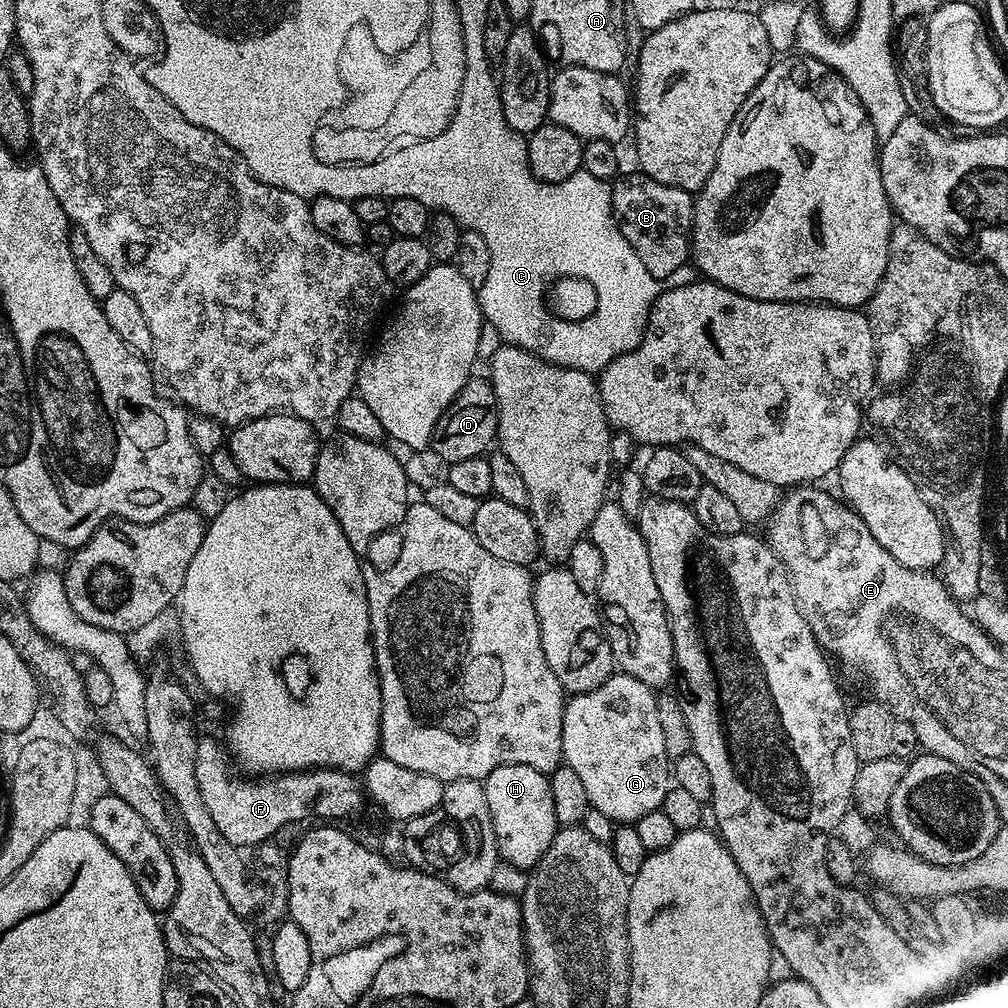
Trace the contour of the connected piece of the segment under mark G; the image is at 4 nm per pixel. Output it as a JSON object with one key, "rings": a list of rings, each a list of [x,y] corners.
{"rings":[[[613,674],[593,692],[577,692],[564,705],[561,718],[560,750],[563,763],[582,782],[591,807],[613,822],[635,822],[642,814],[657,811],[670,787],[670,757],[664,753],[662,722],[658,722],[657,693],[638,678]]]}

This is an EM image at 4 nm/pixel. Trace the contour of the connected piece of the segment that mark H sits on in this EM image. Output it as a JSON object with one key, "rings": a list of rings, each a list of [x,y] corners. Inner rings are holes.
{"rings":[[[503,764],[484,777],[486,806],[494,826],[499,859],[515,868],[531,870],[542,858],[558,831],[556,815],[548,790],[549,777],[521,764]]]}

